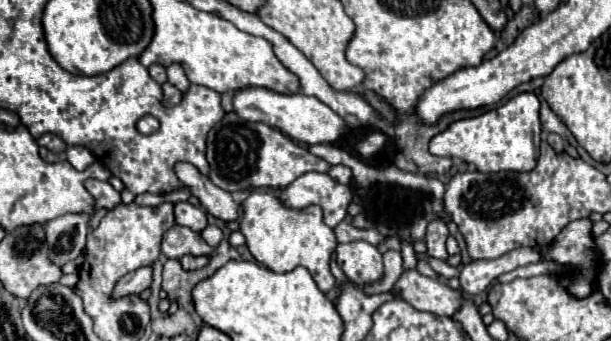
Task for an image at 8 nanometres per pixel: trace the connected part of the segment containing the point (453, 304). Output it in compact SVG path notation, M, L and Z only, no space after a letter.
M416 269L404 271L394 289L400 291L400 297L404 301L408 301L414 309L428 311L434 315L452 317L454 313L460 311L460 307L464 303L464 297L460 291L450 289L440 279L424 277Z

